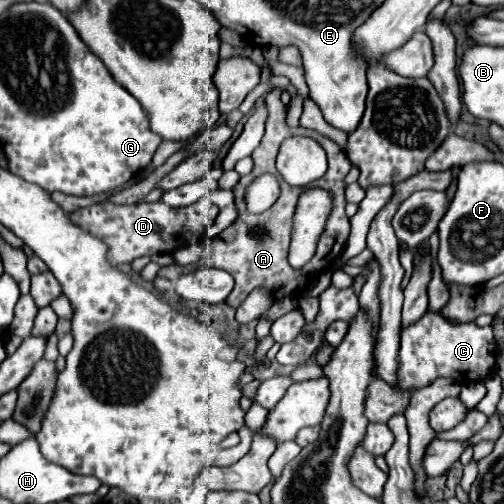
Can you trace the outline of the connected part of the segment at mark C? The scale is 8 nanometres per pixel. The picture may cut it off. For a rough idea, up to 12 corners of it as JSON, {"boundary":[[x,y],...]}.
{"boundary":[[426,313],[402,329],[400,381],[484,381],[496,369],[492,327]]}

